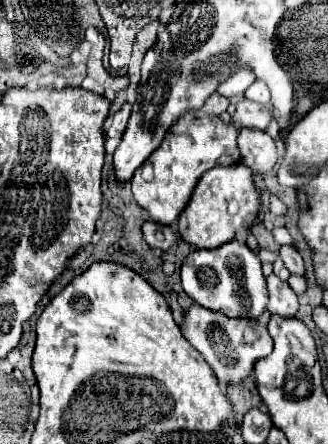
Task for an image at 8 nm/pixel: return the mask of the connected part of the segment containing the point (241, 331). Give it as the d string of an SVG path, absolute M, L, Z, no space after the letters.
M196 303L184 311L180 329L182 335L204 355L220 385L224 387L240 385L254 371L254 363L272 353L272 339L266 325L258 325L256 319L228 317L220 311L210 311Z

